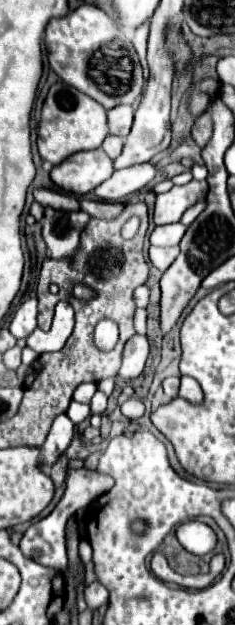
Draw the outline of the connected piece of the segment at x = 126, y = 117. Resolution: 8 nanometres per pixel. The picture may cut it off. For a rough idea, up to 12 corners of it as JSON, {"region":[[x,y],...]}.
{"region":[[131,106],[107,112],[109,132],[127,136],[133,122]]}

